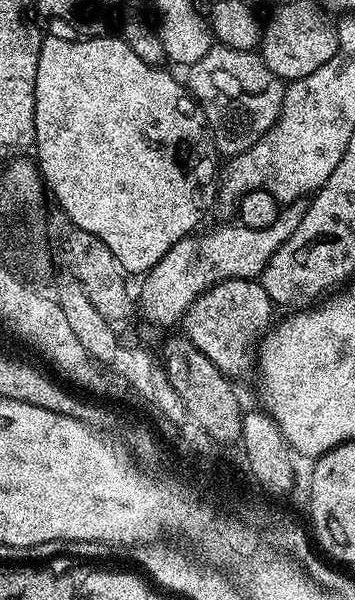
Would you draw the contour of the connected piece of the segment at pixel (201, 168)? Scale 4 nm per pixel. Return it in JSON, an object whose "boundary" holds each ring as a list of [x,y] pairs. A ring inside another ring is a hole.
{"boundary":[[[123,37],[116,38],[84,38],[81,42],[71,42],[68,38],[47,38],[40,43],[38,56],[38,80],[36,81],[36,140],[34,143],[35,157],[41,175],[46,179],[47,189],[52,190],[55,205],[64,209],[70,222],[86,232],[93,233],[110,248],[117,257],[118,264],[129,275],[145,275],[154,268],[172,245],[193,233],[203,220],[204,213],[218,202],[218,155],[212,144],[212,136],[208,129],[208,121],[200,110],[200,105],[192,97],[187,85],[180,82],[172,74],[167,74],[160,66],[146,64],[125,44]]]}

